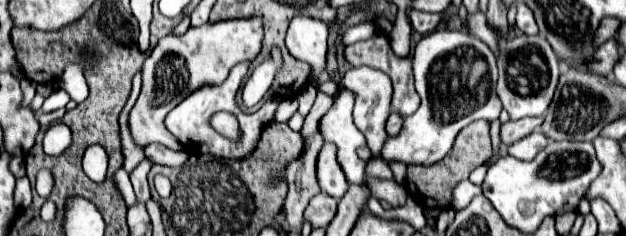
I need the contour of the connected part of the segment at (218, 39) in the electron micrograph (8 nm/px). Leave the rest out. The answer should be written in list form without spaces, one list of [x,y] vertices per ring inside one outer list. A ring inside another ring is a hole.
[[[260,18],[246,20],[220,20],[214,24],[204,24],[198,28],[188,28],[184,36],[164,36],[152,48],[150,56],[142,66],[142,92],[128,116],[128,126],[134,144],[146,146],[156,142],[172,150],[182,150],[178,140],[166,130],[164,116],[178,106],[188,94],[202,86],[222,84],[232,66],[238,62],[250,62],[260,52],[262,42],[262,22]],[[140,122],[146,122],[144,126]]]

